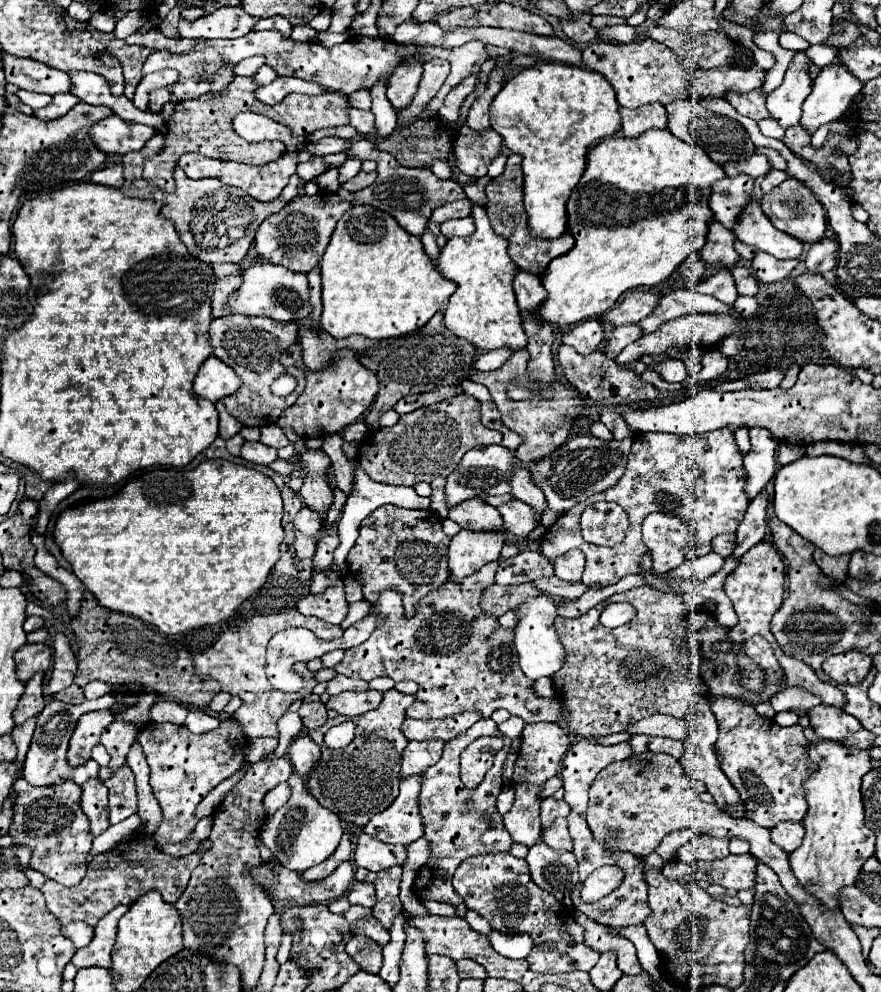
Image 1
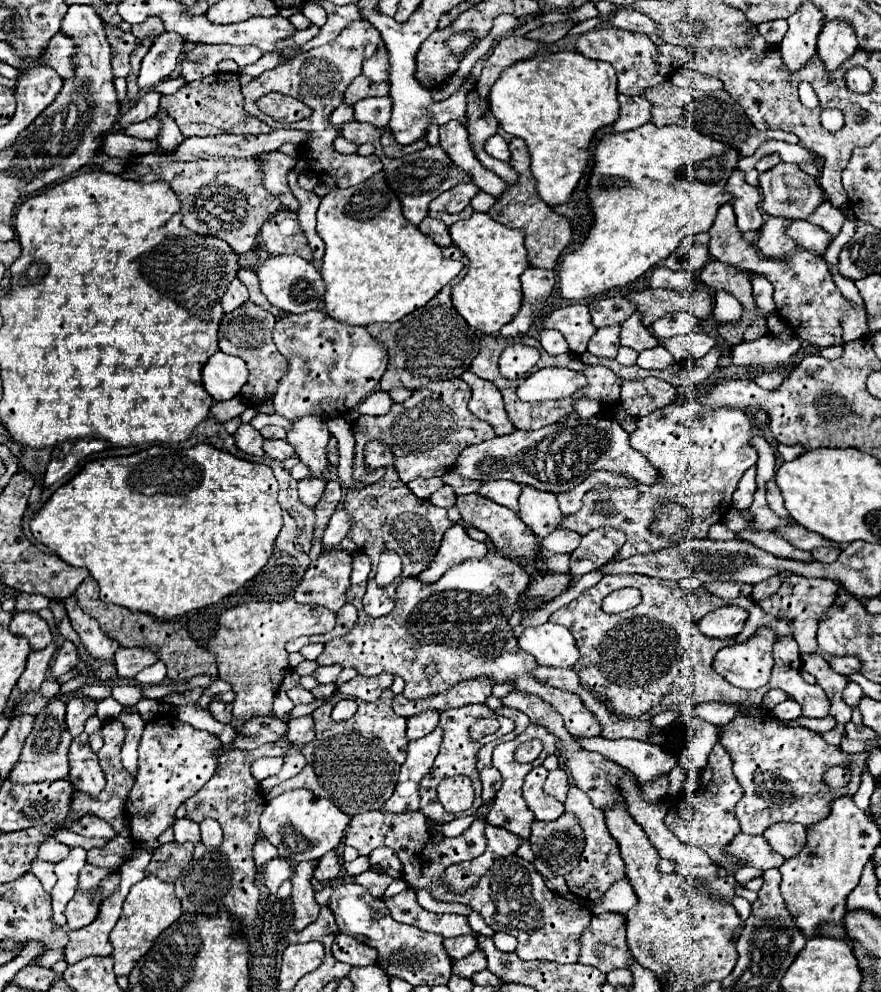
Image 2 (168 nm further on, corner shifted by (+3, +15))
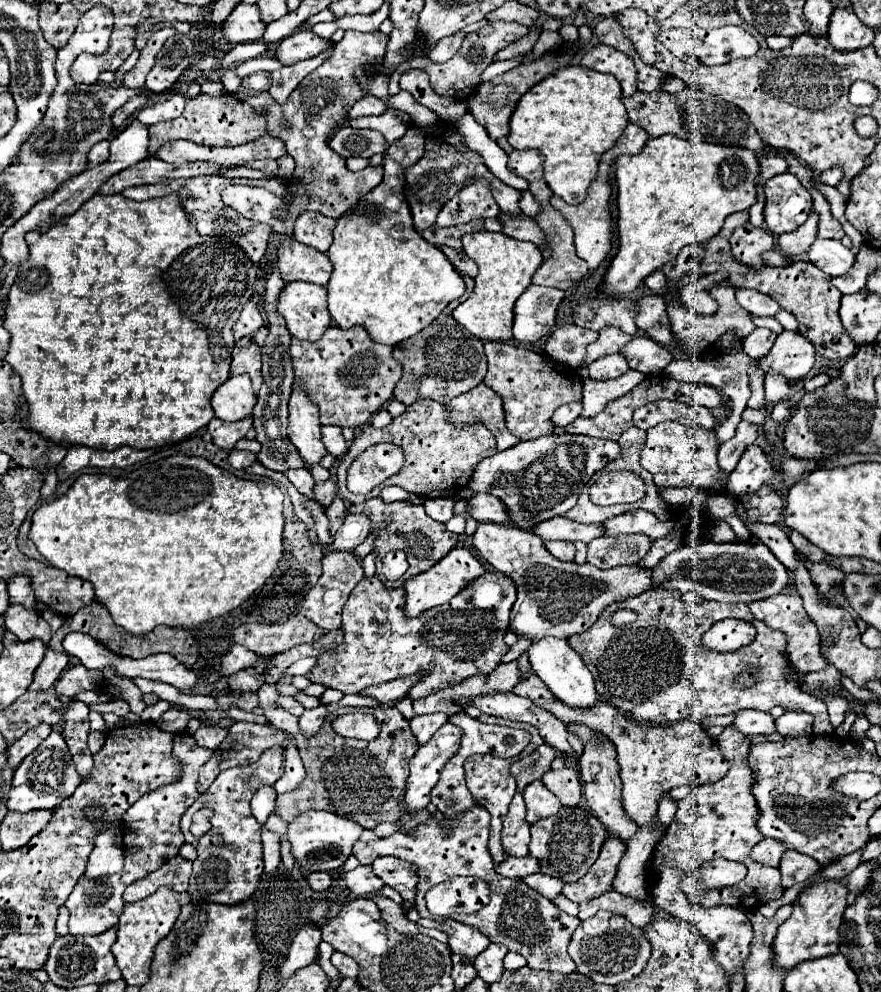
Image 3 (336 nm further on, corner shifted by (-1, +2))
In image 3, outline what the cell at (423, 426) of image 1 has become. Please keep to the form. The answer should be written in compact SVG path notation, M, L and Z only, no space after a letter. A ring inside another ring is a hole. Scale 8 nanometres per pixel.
M421 399L421 401L415 401L413 405L409 405L401 417L395 417L383 429L375 429L371 425L363 427L359 431L359 435L353 439L353 443L349 445L345 457L337 465L339 495L349 503L361 503L365 499L378 497L380 491L388 486L401 487L409 493L415 493L415 495L427 497L427 499L455 497L459 491L463 491L471 479L475 465L481 459L497 453L495 437L491 435L491 431L485 425L473 425L467 429L457 429L455 425L445 421L445 415L447 415L447 411L441 403L431 401L431 399ZM373 443L395 443L395 445L399 445L405 453L405 465L401 467L401 471L397 475L391 476L367 495L355 495L345 485L349 463L361 451L365 451L365 447L369 447Z

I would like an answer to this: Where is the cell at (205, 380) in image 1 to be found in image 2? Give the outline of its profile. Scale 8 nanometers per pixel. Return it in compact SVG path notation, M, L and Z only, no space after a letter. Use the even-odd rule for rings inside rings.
M215 352L203 366L201 380L205 390L213 396L213 400L223 402L231 400L239 394L241 386L245 384L249 372L241 358L229 356L225 352Z

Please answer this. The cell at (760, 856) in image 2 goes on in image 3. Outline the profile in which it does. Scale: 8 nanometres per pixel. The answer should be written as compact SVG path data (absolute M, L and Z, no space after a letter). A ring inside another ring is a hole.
M763 839L761 843L757 843L751 851L751 857L763 865L769 867L777 867L781 861L781 855L787 851L787 847L781 841L775 839Z

